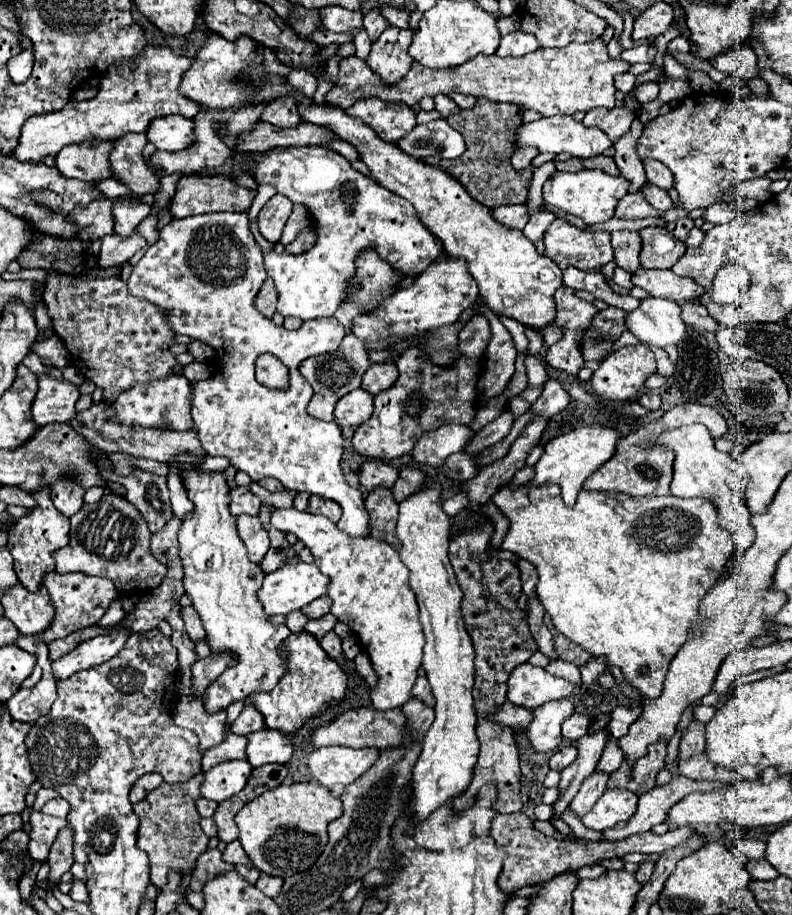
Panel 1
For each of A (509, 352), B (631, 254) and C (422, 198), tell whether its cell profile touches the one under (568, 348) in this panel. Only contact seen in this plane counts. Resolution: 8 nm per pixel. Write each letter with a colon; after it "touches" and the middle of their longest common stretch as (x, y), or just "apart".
A: apart
B: apart
C: touches (555, 304)

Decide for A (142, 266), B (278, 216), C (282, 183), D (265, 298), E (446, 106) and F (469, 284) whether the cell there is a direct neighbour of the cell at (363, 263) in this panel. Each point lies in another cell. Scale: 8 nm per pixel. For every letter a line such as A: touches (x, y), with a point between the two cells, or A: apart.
A: touches (340, 323)
B: apart
C: touches (356, 270)
D: apart
E: apart
F: touches (371, 309)

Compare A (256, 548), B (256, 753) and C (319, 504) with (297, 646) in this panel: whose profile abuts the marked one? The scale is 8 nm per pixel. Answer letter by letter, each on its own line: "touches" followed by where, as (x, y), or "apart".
A: apart
B: touches (277, 730)
C: apart

